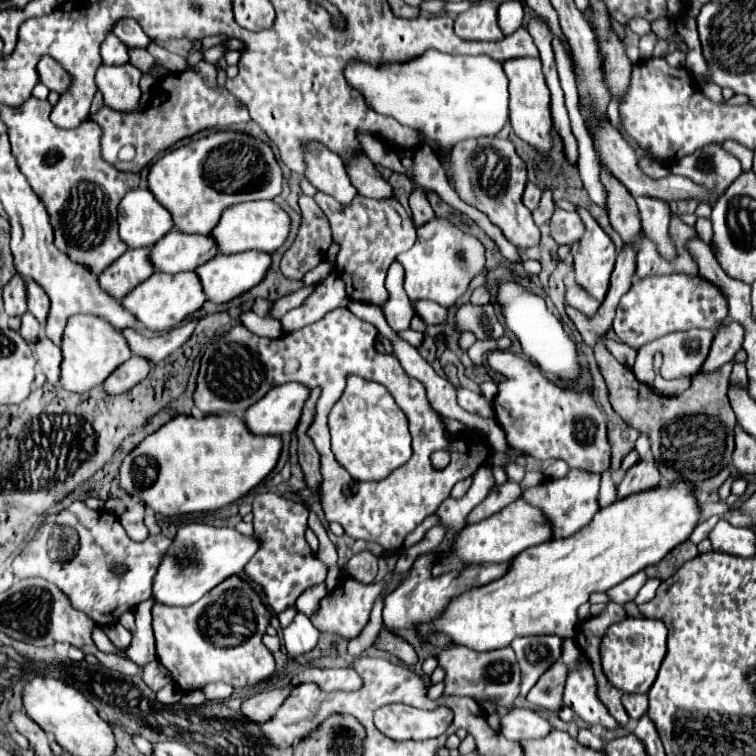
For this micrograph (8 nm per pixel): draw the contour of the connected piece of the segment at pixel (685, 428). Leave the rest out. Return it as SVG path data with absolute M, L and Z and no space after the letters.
M599 341L595 345L595 359L599 363L599 369L607 381L609 387L609 399L611 405L615 409L615 413L621 415L621 419L625 423L629 423L631 427L639 429L639 431L647 431L649 439L651 439L651 453L655 457L655 463L661 471L661 483L669 483L673 479L685 479L685 481L693 481L693 483L701 483L709 477L715 477L725 465L731 463L733 457L733 449L735 449L735 413L731 409L731 403L727 399L727 381L729 381L729 373L733 369L735 363L745 363L747 353L741 349L729 363L725 363L723 367L719 367L717 371L711 373L697 373L691 379L691 387L681 393L681 395L661 395L657 393L651 385L639 383L639 379L633 375L633 371L625 365L621 365L607 349L605 345Z

